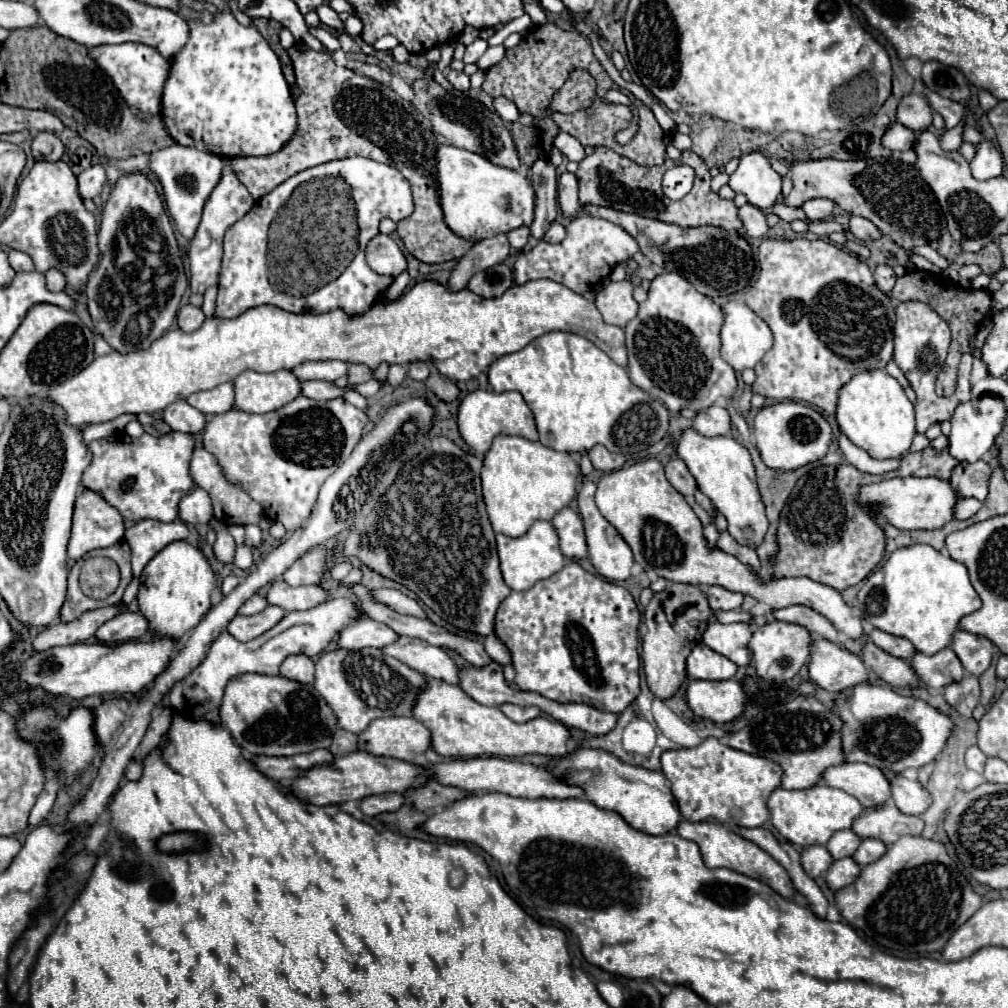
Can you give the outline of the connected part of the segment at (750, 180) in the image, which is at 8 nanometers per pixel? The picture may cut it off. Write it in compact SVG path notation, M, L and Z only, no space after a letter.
M750 151L740 157L740 165L730 175L728 185L736 193L744 193L748 203L760 209L770 209L782 193L782 177L760 151Z

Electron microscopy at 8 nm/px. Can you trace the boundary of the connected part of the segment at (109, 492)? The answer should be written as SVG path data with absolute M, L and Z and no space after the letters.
M116 433L106 439L88 443L94 459L82 475L82 487L98 491L110 505L114 505L124 519L158 519L174 521L178 519L178 501L196 489L190 477L190 457L196 447L196 437L190 433L166 433L162 437L152 437L144 433L132 439L124 433Z

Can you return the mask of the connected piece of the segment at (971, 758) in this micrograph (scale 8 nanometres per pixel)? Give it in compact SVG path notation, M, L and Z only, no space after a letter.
M972 745L972 747L966 751L966 765L968 765L970 769L978 771L978 773L984 771L984 763L986 763L986 759L988 759L988 757L986 757L976 745Z

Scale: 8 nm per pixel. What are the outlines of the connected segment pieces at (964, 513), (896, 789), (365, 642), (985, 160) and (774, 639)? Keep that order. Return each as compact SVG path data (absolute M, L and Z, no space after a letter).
M960 499L956 503L956 511L954 517L956 519L970 519L972 515L976 515L976 511L982 507L982 503L978 499Z
M896 775L892 777L890 785L892 785L892 799L896 807L906 815L922 815L932 803L932 797L926 791L926 787L922 787L914 779Z
M360 619L354 625L346 627L340 633L340 649L350 649L350 651L358 651L364 647L386 647L392 645L400 635L394 633L394 629L390 629L384 623L372 621L372 619Z
M980 141L976 145L976 155L974 159L970 161L970 169L972 169L972 175L976 179L990 179L990 177L998 177L1002 175L1002 155L1000 151L988 141Z
M770 621L762 625L762 629L756 629L752 639L750 639L750 651L754 653L752 665L756 667L756 673L762 679L768 681L788 681L792 679L810 659L810 645L814 641L814 635L804 627L796 623L786 623L786 621Z

